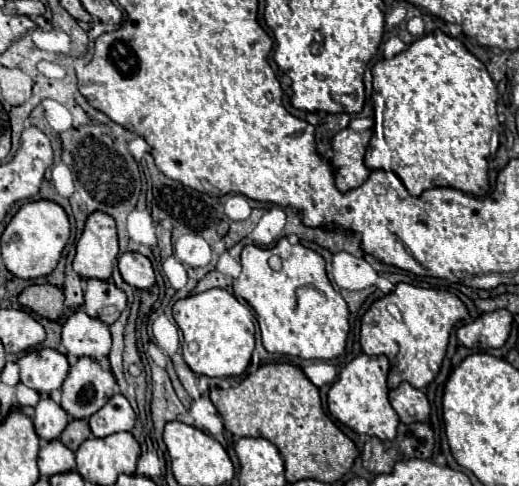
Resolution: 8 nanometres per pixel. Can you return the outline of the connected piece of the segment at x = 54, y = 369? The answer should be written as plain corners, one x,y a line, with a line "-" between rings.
51,347
29,351
17,363
21,367
21,383
41,395
49,395
53,389
59,389
69,371
67,355

